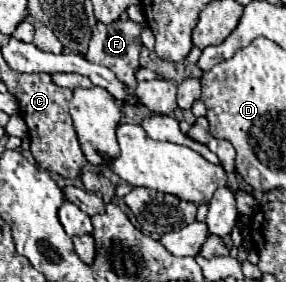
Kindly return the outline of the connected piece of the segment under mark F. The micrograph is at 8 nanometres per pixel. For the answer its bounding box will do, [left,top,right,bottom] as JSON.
[87,16,145,92]

